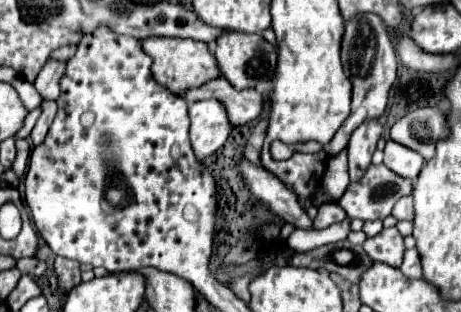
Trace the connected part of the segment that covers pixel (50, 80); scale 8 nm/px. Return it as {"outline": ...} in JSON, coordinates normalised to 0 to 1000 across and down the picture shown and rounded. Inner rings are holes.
{"outline":[[[104,186],[100,212],[87,224],[74,276],[95,321],[126,321],[130,308],[130,250],[143,224],[143,199]]]}

